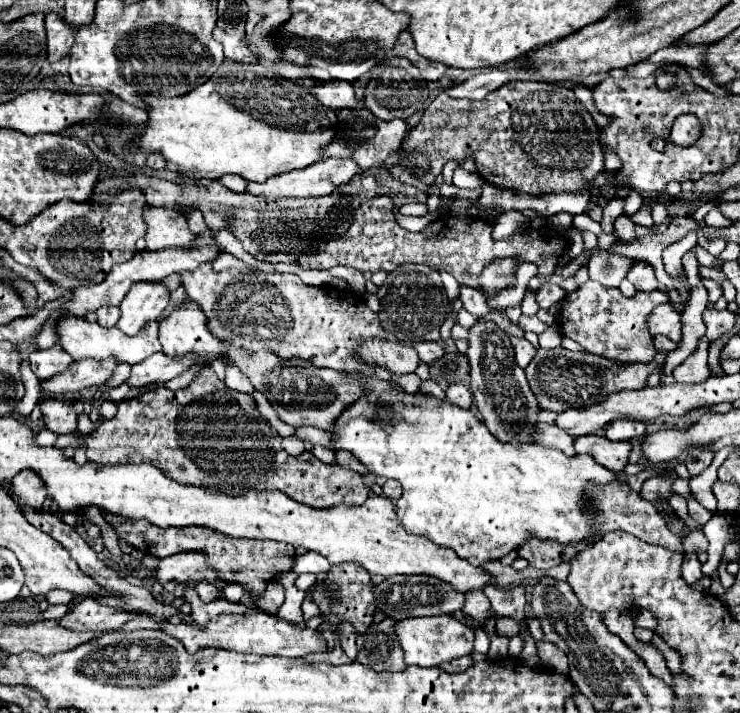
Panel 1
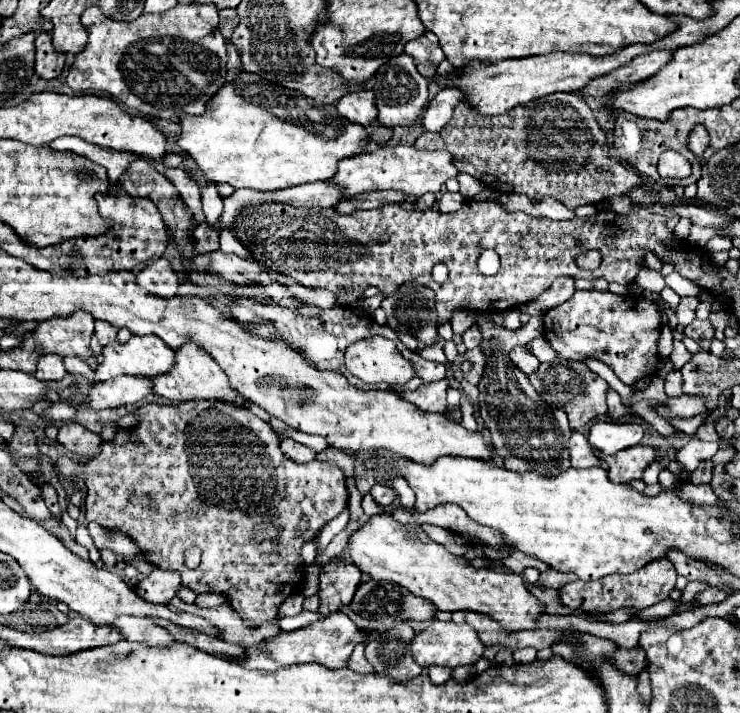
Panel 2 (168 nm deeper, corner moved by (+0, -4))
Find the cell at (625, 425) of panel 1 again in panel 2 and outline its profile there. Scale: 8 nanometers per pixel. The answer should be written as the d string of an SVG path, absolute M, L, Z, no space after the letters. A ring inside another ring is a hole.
M597 421L589 427L587 439L595 449L613 455L621 449L639 445L643 439L643 427L639 423Z

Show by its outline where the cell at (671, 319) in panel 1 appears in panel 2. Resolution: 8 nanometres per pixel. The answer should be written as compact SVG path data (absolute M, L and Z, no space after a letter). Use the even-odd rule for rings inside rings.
M675 341L675 345L673 345L673 353L671 353L671 363L673 363L673 367L679 371L689 359L691 359L691 353L685 349L685 345L681 343L681 341Z

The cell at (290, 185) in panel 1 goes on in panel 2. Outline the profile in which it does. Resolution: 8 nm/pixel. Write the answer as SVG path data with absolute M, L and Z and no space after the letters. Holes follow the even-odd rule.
M387 145L353 159L343 159L337 171L337 179L331 179L331 183L343 187L345 195L351 197L377 189L399 189L411 197L421 197L425 193L439 193L447 179L456 178L461 173L453 161L455 157L449 151L419 151L415 147Z

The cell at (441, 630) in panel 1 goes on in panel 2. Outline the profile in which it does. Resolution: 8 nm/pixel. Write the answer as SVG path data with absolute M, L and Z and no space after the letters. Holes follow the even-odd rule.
M433 619L425 631L417 633L411 643L413 659L421 667L441 665L441 667L455 669L459 665L473 665L477 659L483 657L483 651L485 651L485 645L481 643L481 639L477 637L477 631L471 625L467 623L457 625L453 621L437 621L437 619Z

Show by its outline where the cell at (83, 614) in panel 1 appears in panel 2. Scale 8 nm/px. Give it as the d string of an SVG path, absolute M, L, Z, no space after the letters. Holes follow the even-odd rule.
M125 615L125 617L117 619L115 627L123 633L125 639L145 643L151 647L169 647L175 643L173 635L167 629L153 623L151 619L135 619L135 617Z

